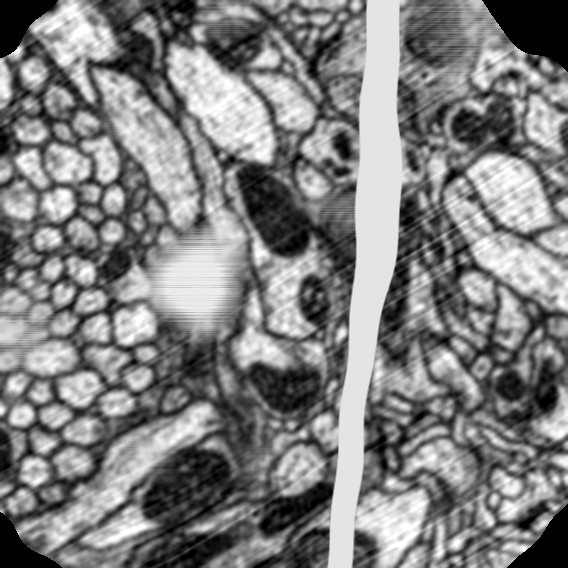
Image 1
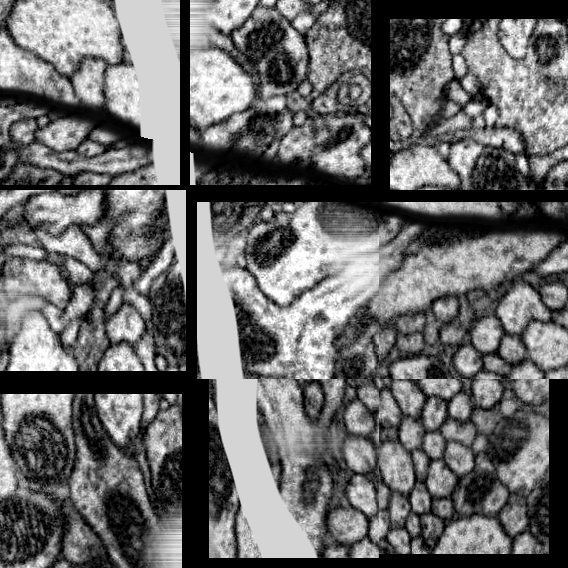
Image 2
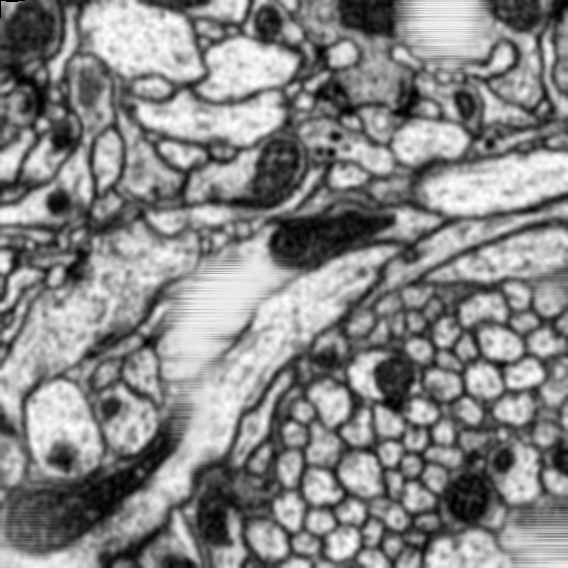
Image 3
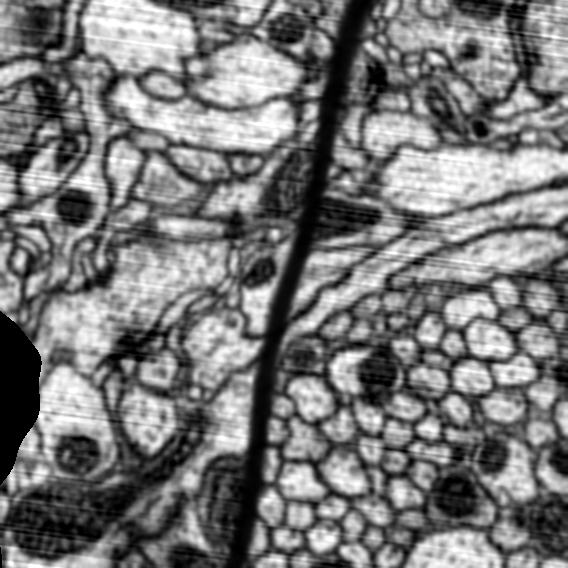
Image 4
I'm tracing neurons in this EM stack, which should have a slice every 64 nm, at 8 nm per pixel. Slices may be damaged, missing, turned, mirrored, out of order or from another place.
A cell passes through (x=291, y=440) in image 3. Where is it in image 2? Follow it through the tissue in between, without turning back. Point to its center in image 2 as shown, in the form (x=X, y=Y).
(x=359, y=420)

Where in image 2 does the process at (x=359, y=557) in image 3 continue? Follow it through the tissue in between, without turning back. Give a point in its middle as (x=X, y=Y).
(x=400, y=540)

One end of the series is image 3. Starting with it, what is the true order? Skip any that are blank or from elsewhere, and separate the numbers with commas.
3, 4, 1, 2

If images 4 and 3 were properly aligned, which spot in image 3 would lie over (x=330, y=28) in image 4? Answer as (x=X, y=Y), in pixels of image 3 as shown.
(x=301, y=20)

